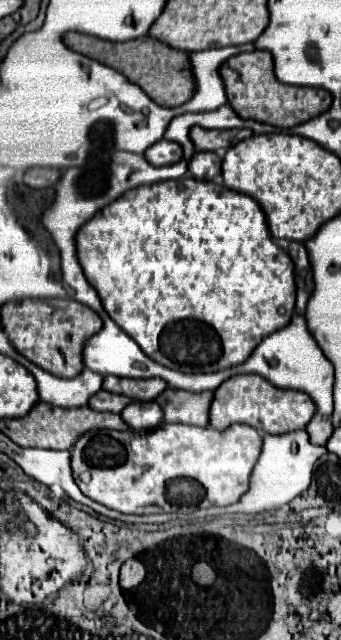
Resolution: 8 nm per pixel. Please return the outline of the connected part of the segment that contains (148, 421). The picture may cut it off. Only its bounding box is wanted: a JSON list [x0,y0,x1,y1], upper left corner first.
[121,400,163,430]

